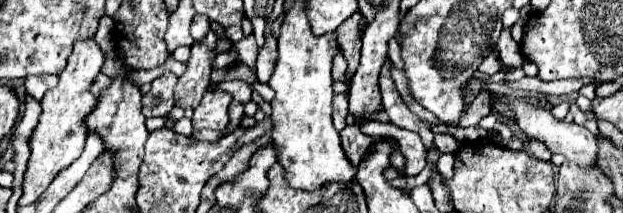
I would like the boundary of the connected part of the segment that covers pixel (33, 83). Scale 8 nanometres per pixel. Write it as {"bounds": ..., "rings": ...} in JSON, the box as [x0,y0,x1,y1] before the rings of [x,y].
{"bounds":[24,75,56,101],"rings":[[[56,75],[28,77],[28,79],[24,79],[24,85],[26,85],[26,91],[40,101],[44,97],[44,93],[56,85]]]}

